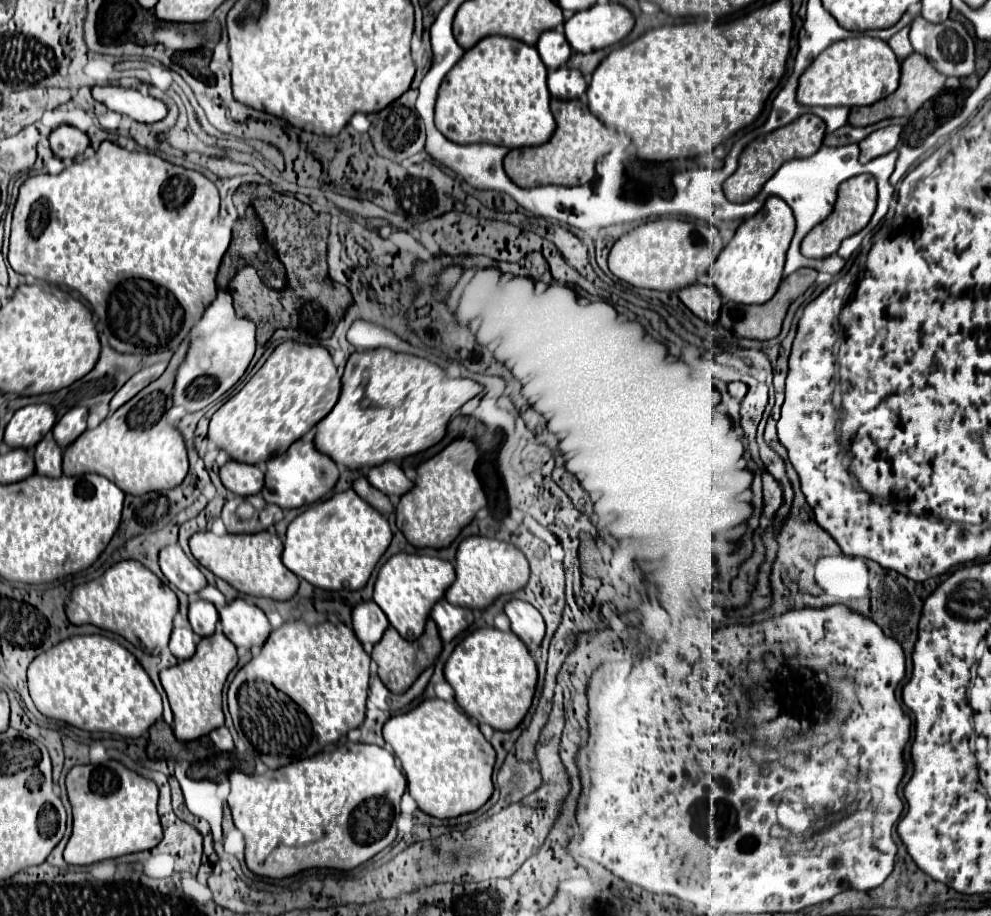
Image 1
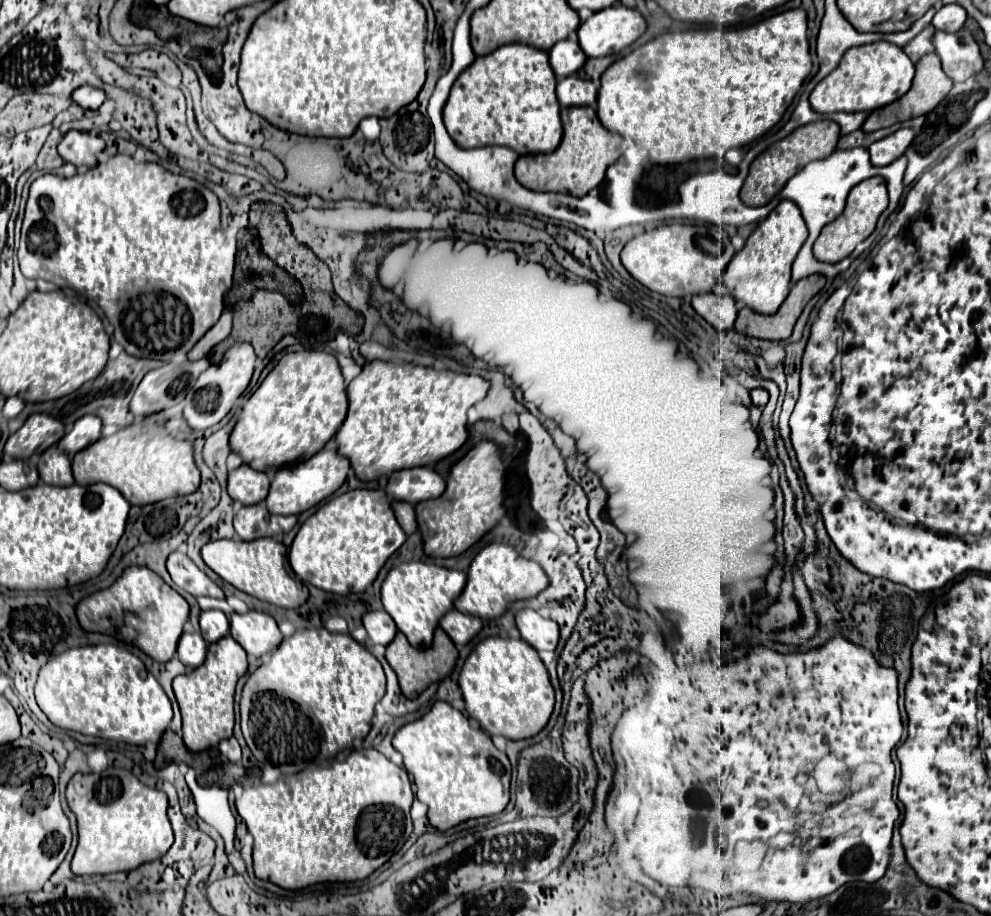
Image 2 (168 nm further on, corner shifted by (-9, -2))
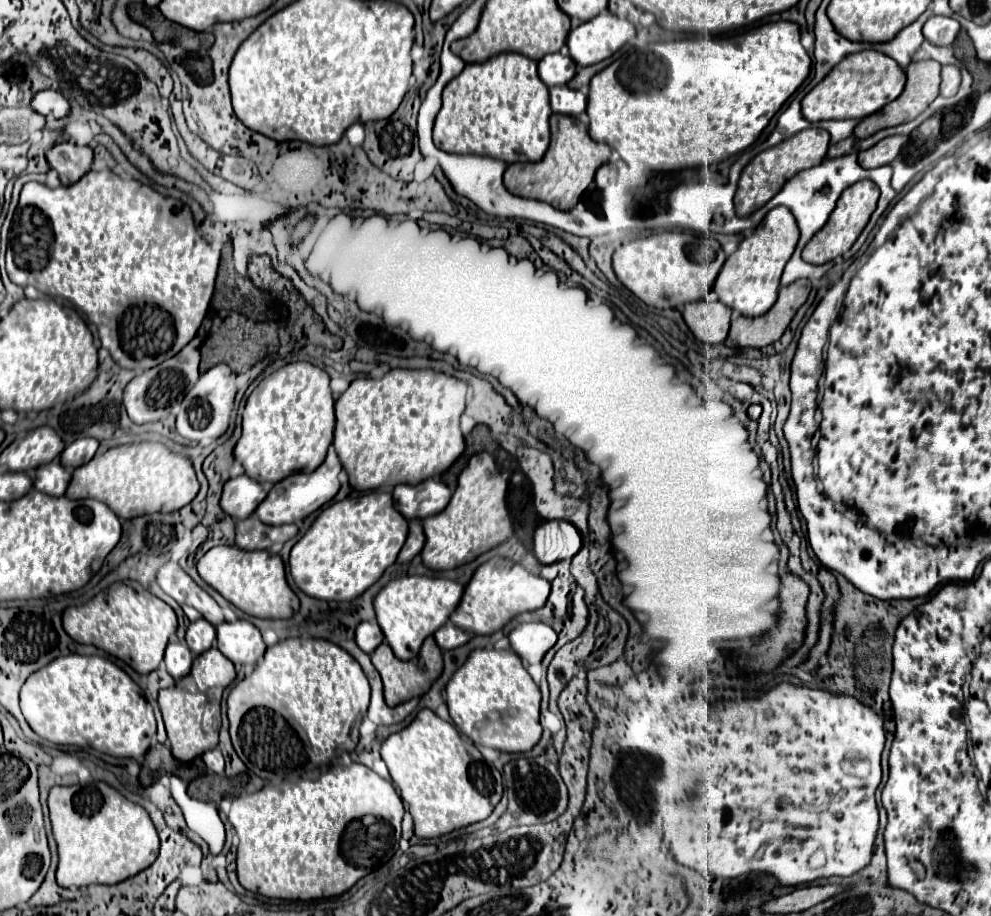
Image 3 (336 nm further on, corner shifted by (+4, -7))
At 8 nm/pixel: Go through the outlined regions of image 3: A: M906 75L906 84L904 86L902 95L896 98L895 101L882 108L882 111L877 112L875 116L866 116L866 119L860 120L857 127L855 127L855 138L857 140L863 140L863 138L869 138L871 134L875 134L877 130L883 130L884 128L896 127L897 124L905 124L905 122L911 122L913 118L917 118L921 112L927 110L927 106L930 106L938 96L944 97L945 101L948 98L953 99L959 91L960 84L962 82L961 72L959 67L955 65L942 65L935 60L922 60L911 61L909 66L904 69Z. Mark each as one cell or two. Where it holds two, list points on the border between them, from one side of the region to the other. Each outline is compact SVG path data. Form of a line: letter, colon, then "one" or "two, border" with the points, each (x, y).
A: two, border (942, 65), (939, 83), (940, 95)

